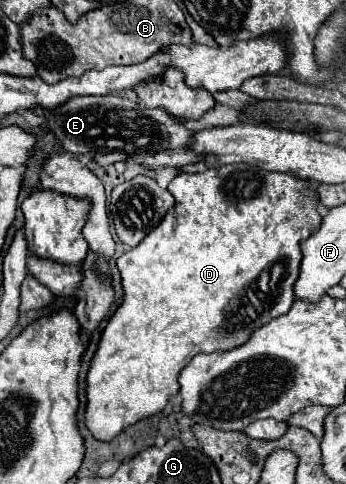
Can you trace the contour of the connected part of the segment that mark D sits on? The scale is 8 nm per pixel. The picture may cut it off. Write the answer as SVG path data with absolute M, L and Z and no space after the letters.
M244 162L220 166L218 170L206 170L200 174L182 172L168 184L168 190L176 200L172 214L166 214L164 222L160 222L160 226L156 230L152 230L136 248L128 250L126 254L122 254L116 260L116 266L122 276L124 298L100 334L98 350L94 352L94 358L90 360L90 370L86 376L88 404L86 404L86 412L84 412L84 422L86 422L86 428L92 432L92 436L100 442L110 442L126 426L132 426L148 416L162 412L164 406L168 404L168 400L174 394L178 394L178 390L180 390L178 374L192 360L192 356L196 356L198 352L220 352L220 350L224 352L224 350L238 348L244 342L248 342L248 338L254 330L262 328L272 318L286 314L294 302L294 282L300 272L300 260L302 260L300 242L304 238L308 238L320 224L320 214L316 212L316 194L314 194L314 190L308 188L306 180L294 178L292 174L284 174L284 172L274 174L274 172L258 170L256 166L246 166Z

